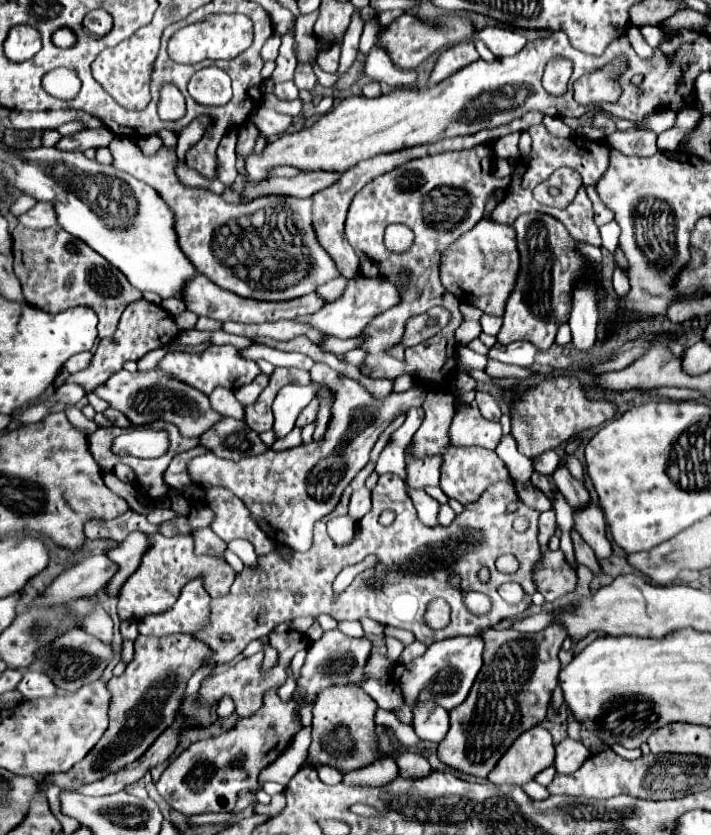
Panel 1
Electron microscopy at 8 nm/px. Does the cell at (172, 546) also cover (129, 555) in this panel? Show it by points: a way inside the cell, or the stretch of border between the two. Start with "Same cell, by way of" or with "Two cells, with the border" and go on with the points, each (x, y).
Two cells, with the border (118, 598), (120, 587), (140, 566), (141, 556), (147, 551), (149, 541), (146, 535)

